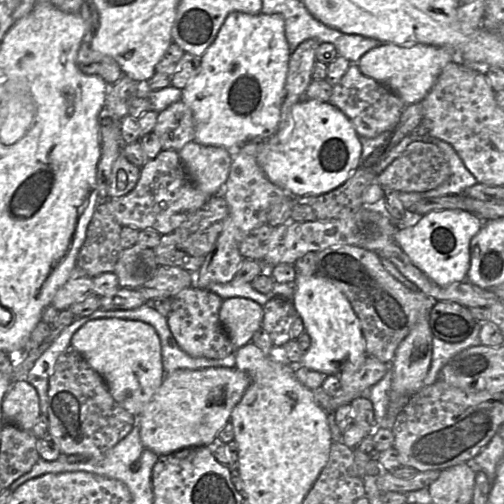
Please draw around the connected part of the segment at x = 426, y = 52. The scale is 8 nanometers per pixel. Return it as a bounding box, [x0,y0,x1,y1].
[358,43,462,105]

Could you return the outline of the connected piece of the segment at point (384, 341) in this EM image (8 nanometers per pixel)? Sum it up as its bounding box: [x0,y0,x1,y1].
[316,245,437,364]

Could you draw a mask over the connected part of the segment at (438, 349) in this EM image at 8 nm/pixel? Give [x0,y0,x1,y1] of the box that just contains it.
[425,321,483,385]

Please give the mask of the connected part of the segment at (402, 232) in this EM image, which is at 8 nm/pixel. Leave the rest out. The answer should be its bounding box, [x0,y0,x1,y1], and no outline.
[393,209,484,286]

